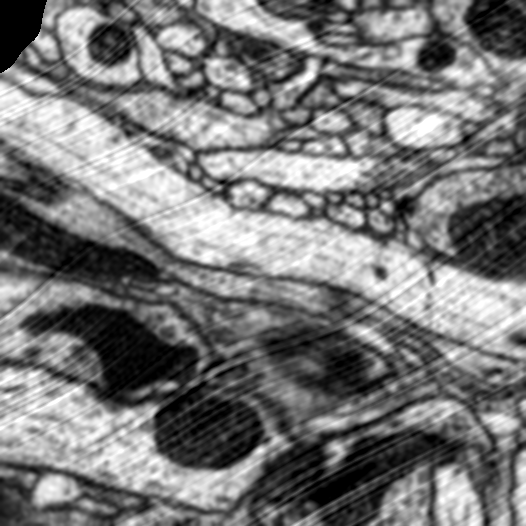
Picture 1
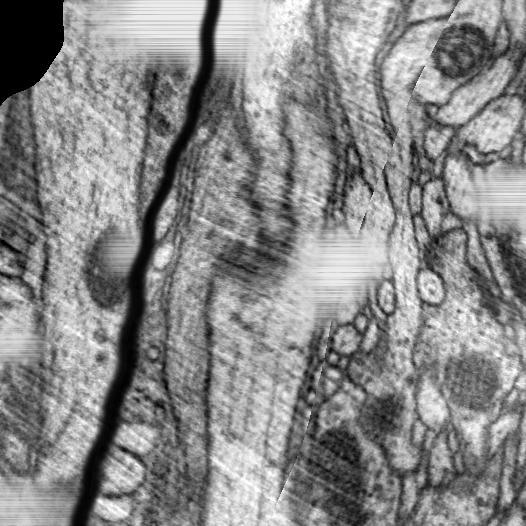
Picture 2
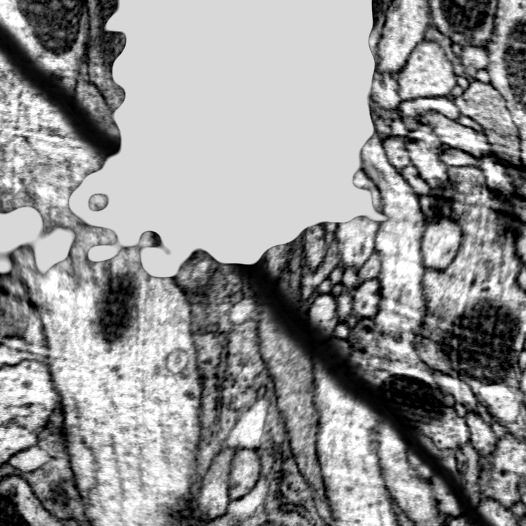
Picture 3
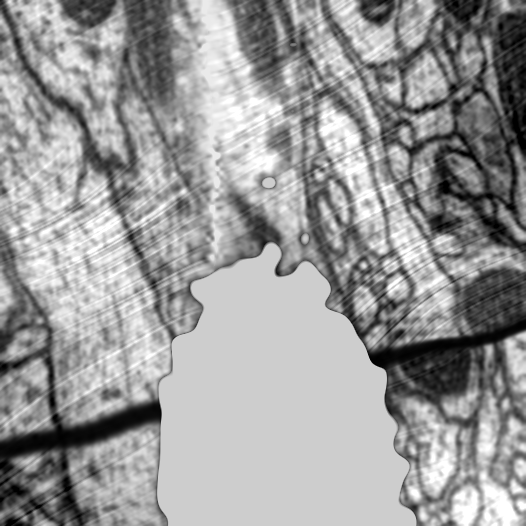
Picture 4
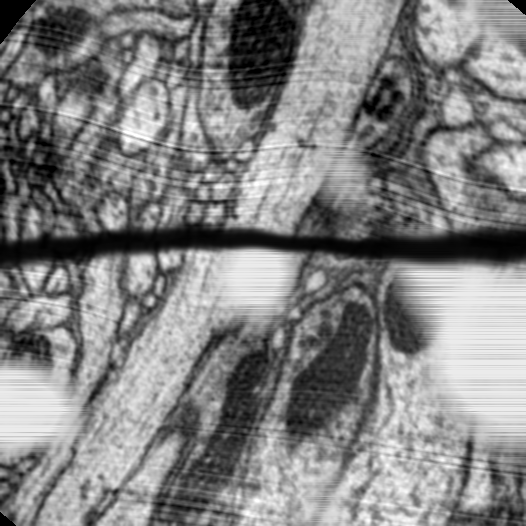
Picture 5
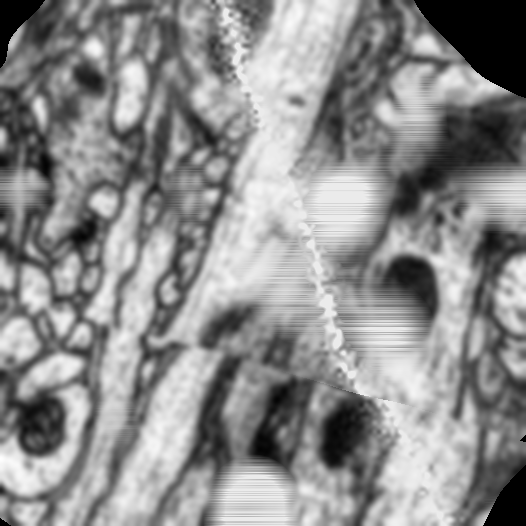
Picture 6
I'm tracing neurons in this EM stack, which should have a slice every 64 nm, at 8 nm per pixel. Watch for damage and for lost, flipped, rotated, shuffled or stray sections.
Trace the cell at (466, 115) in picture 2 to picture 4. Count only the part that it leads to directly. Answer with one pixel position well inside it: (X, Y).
(419, 3)

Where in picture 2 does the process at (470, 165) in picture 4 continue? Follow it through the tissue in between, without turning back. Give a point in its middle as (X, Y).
(461, 192)

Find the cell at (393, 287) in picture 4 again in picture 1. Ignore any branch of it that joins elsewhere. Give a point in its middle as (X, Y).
(333, 145)

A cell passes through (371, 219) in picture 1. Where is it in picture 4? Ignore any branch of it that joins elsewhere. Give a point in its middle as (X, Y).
(376, 342)

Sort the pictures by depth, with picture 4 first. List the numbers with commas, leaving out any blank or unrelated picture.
4, 3, 2, 6, 5, 1

